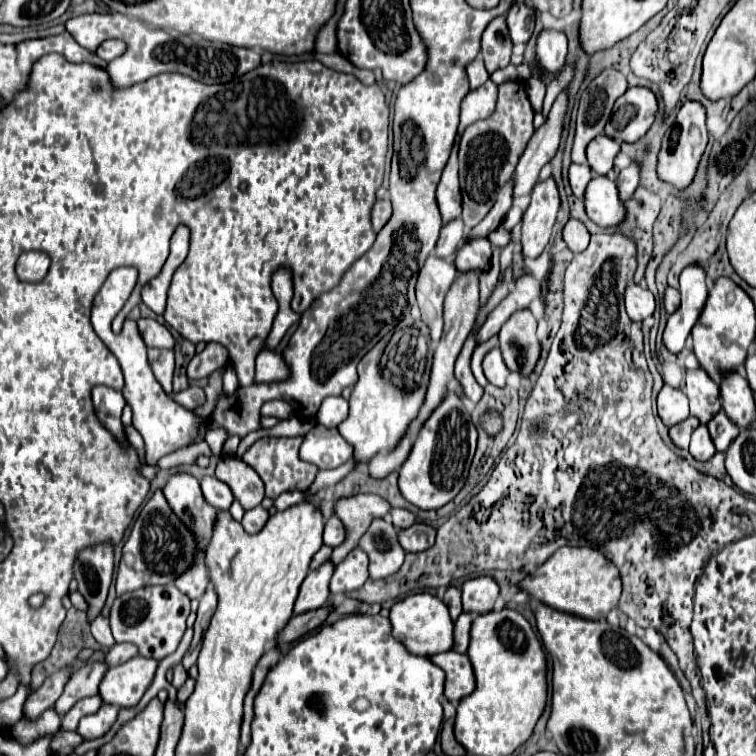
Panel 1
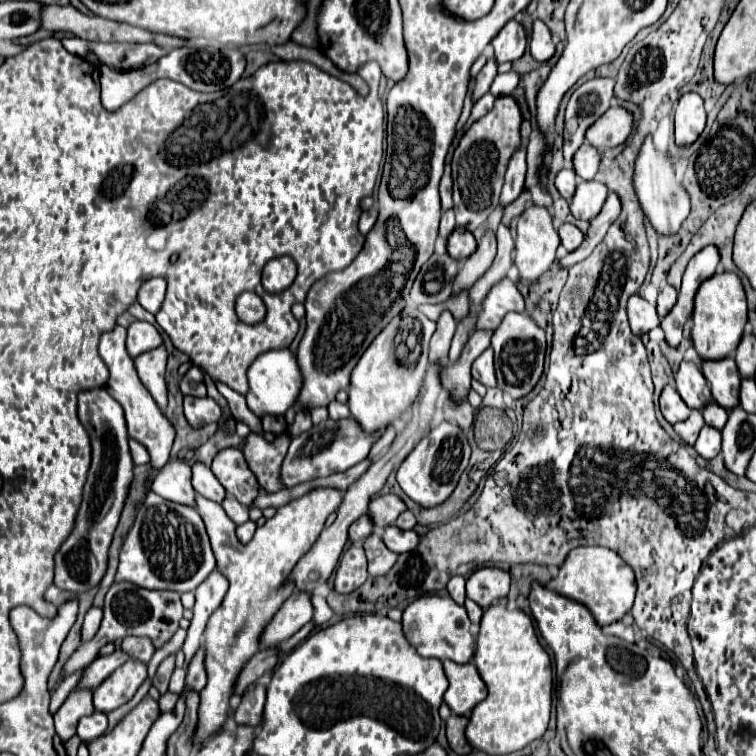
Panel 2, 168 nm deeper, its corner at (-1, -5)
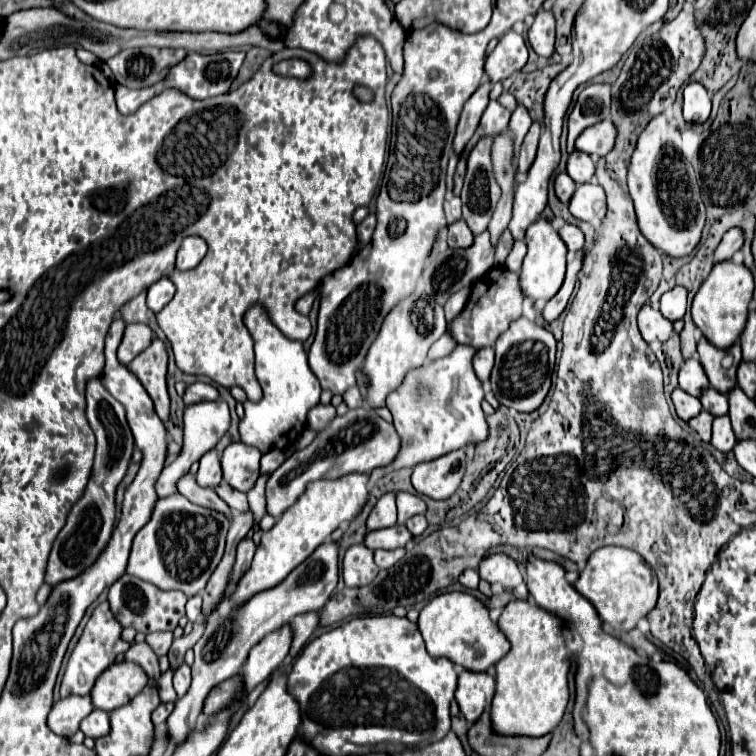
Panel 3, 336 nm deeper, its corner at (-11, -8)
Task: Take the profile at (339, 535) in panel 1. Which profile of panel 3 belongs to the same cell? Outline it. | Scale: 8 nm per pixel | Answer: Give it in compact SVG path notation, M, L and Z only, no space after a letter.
M385 494L379 498L375 508L367 518L367 530L381 530L395 526L397 522L397 508L395 508L395 494Z

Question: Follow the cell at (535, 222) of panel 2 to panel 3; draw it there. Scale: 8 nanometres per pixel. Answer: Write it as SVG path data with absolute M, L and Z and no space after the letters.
M539 218L527 228L525 242L527 242L527 256L523 260L523 270L521 270L521 290L525 296L533 300L539 300L539 298L549 300L557 294L557 290L563 284L567 246L547 218Z

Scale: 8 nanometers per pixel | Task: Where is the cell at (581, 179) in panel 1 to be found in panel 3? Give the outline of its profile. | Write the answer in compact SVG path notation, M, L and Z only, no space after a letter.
M567 172L557 174L557 178L555 178L555 192L557 192L557 198L559 198L561 202L567 204L567 202L571 200L575 188L577 188L577 184L571 180L571 176L569 176Z

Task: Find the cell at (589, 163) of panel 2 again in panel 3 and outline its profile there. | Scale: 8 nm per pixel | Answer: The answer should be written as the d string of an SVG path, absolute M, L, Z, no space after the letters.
M575 150L575 152L569 156L569 162L567 162L567 174L569 174L577 184L591 182L591 178L595 176L595 162L591 160L589 154Z

